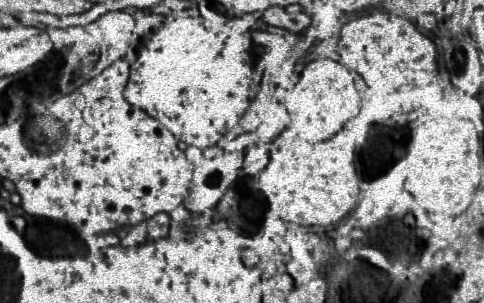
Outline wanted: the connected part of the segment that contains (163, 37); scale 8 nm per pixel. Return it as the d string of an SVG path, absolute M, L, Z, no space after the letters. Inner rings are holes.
M181 16L181 18L165 18L155 20L151 24L157 24L151 34L147 36L147 44L137 54L137 58L131 62L131 76L125 86L125 100L145 110L151 118L159 120L177 140L207 148L217 144L229 130L233 130L239 124L241 114L249 106L249 88L251 88L251 76L253 66L249 60L249 38L247 34L223 30L213 32L203 26L201 18Z

